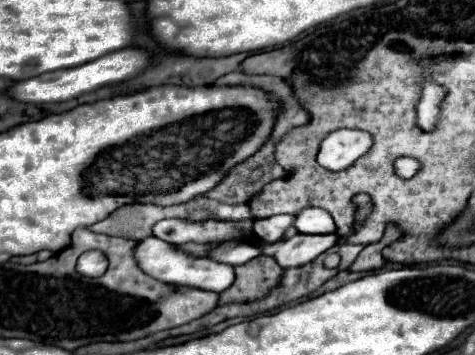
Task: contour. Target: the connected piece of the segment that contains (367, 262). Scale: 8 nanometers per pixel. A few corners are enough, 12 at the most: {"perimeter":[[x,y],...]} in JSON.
{"perimeter":[[383,244],[365,246],[359,254],[359,272],[379,270],[387,264]]}

